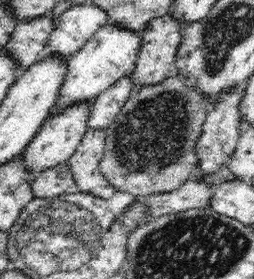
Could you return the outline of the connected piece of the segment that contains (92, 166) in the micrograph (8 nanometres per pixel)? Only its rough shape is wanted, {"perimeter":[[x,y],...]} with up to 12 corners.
{"perimeter":[[89,127],[68,162],[80,191],[110,199],[106,128]]}

